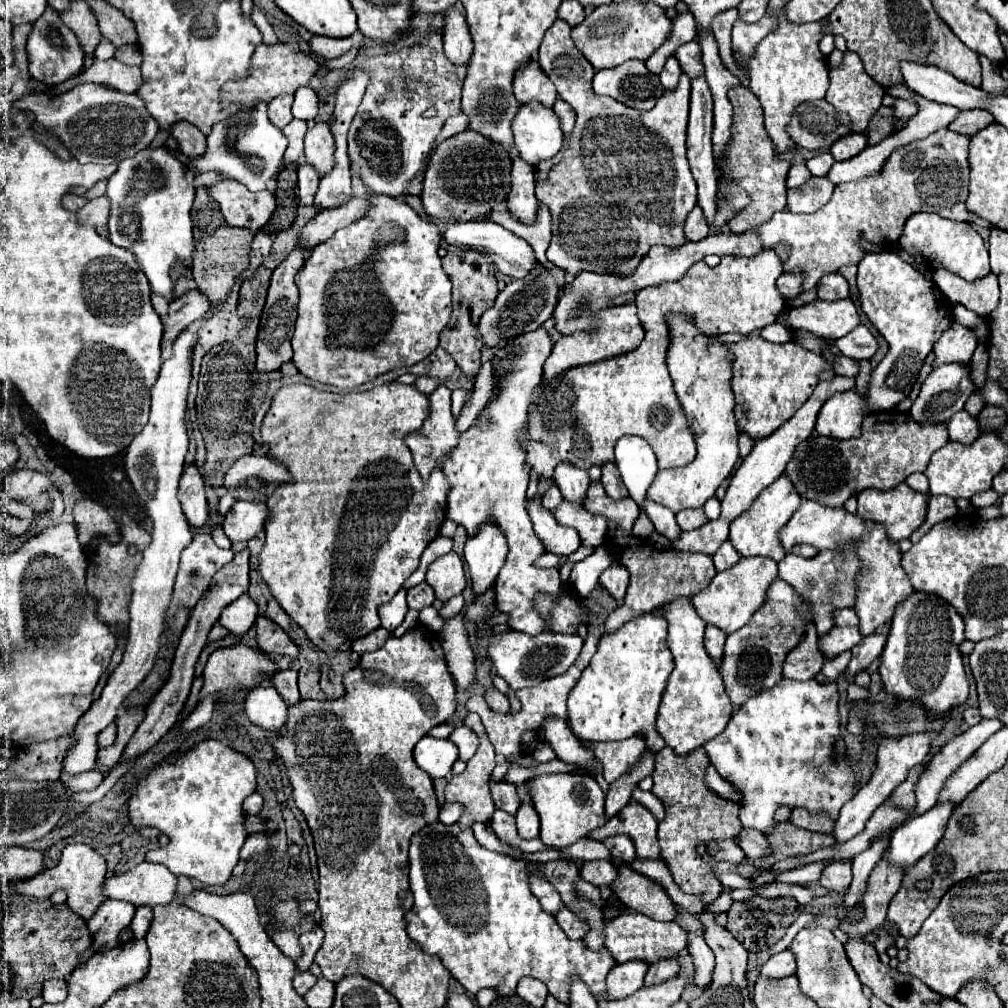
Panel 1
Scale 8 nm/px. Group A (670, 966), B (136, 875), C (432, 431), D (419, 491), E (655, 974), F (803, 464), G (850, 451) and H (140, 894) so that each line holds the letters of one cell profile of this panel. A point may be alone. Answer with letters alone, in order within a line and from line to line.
A E
B H
C
D
F G

